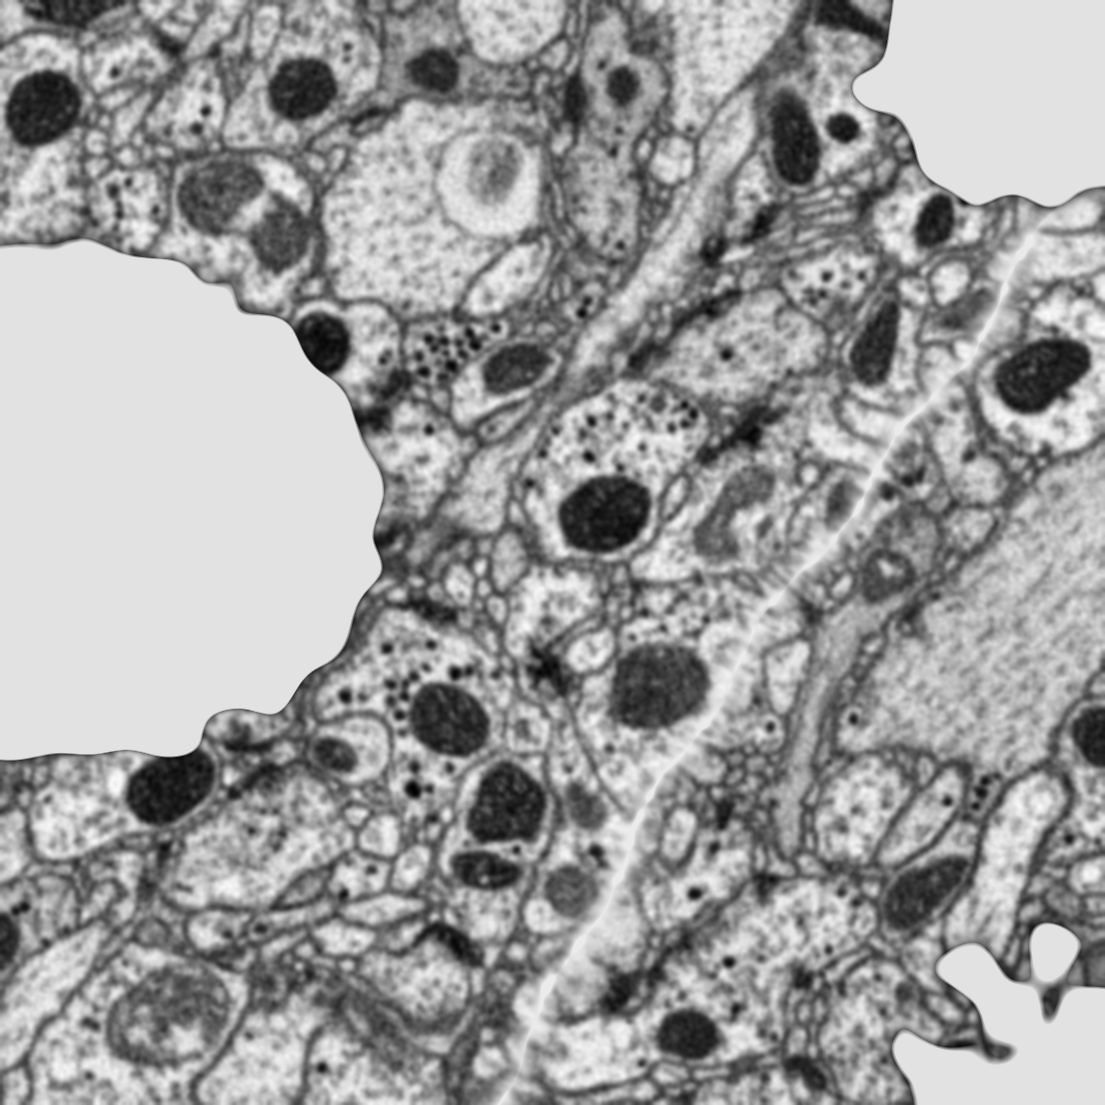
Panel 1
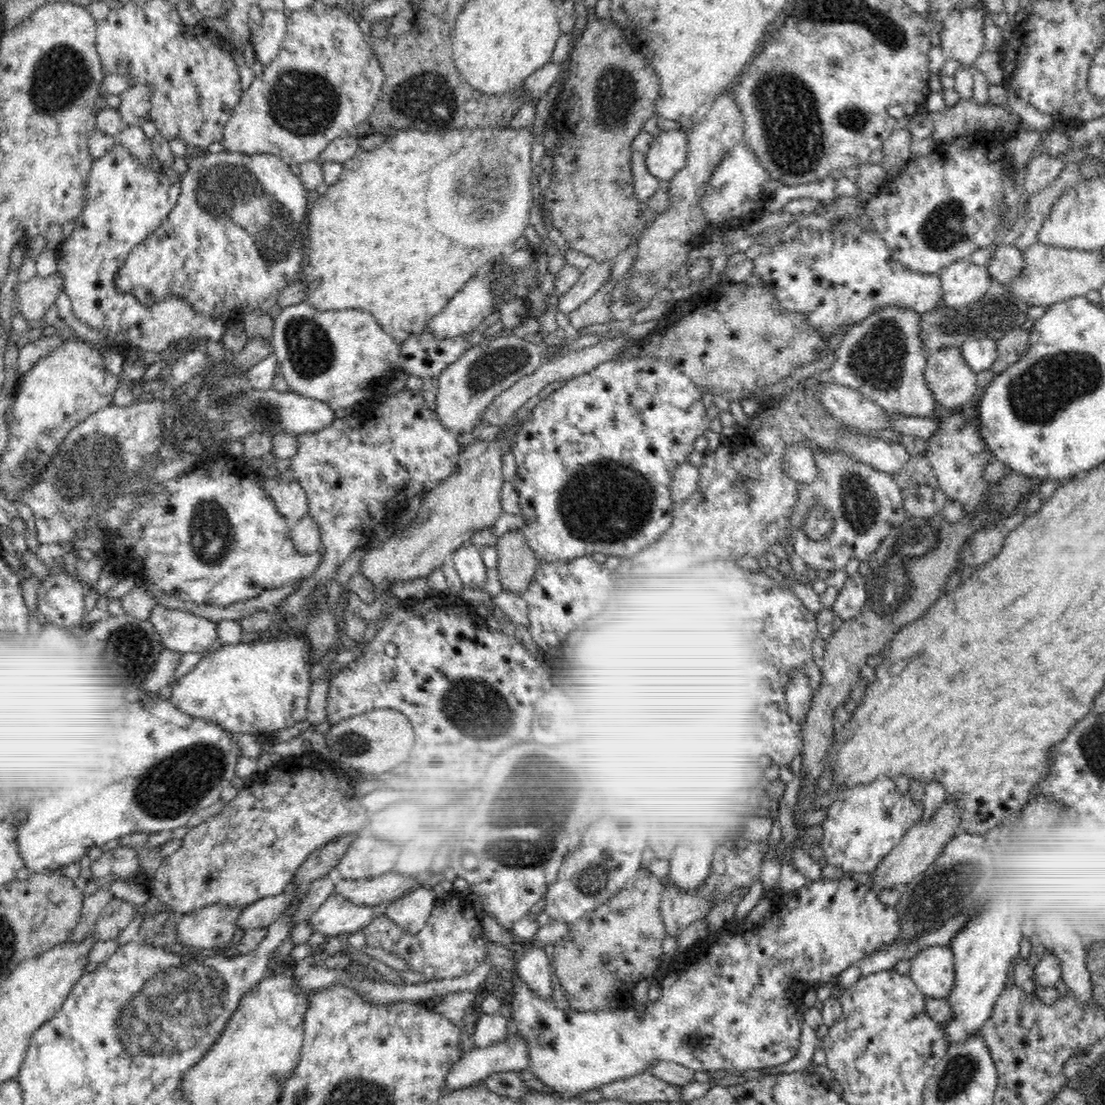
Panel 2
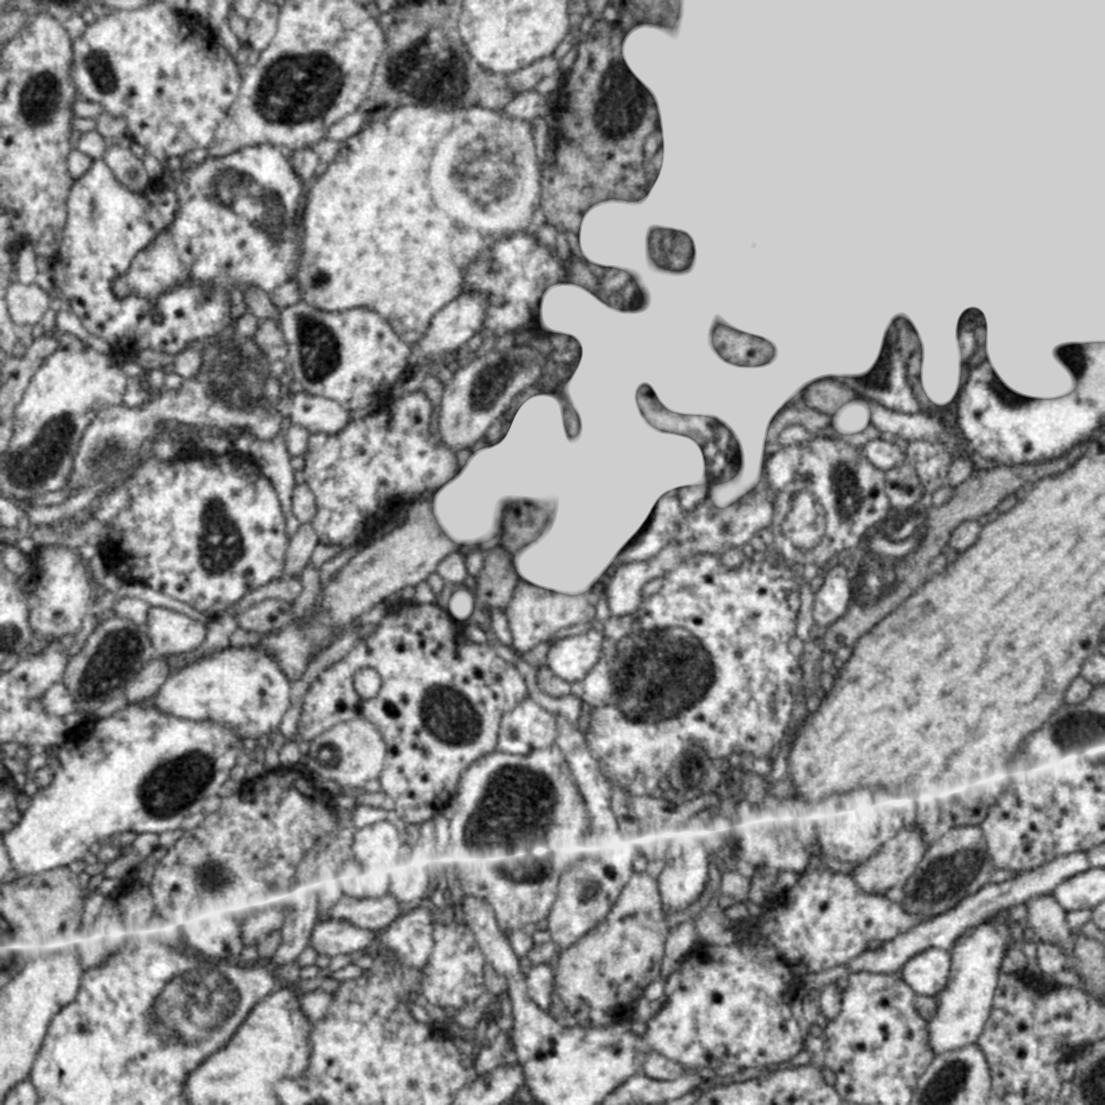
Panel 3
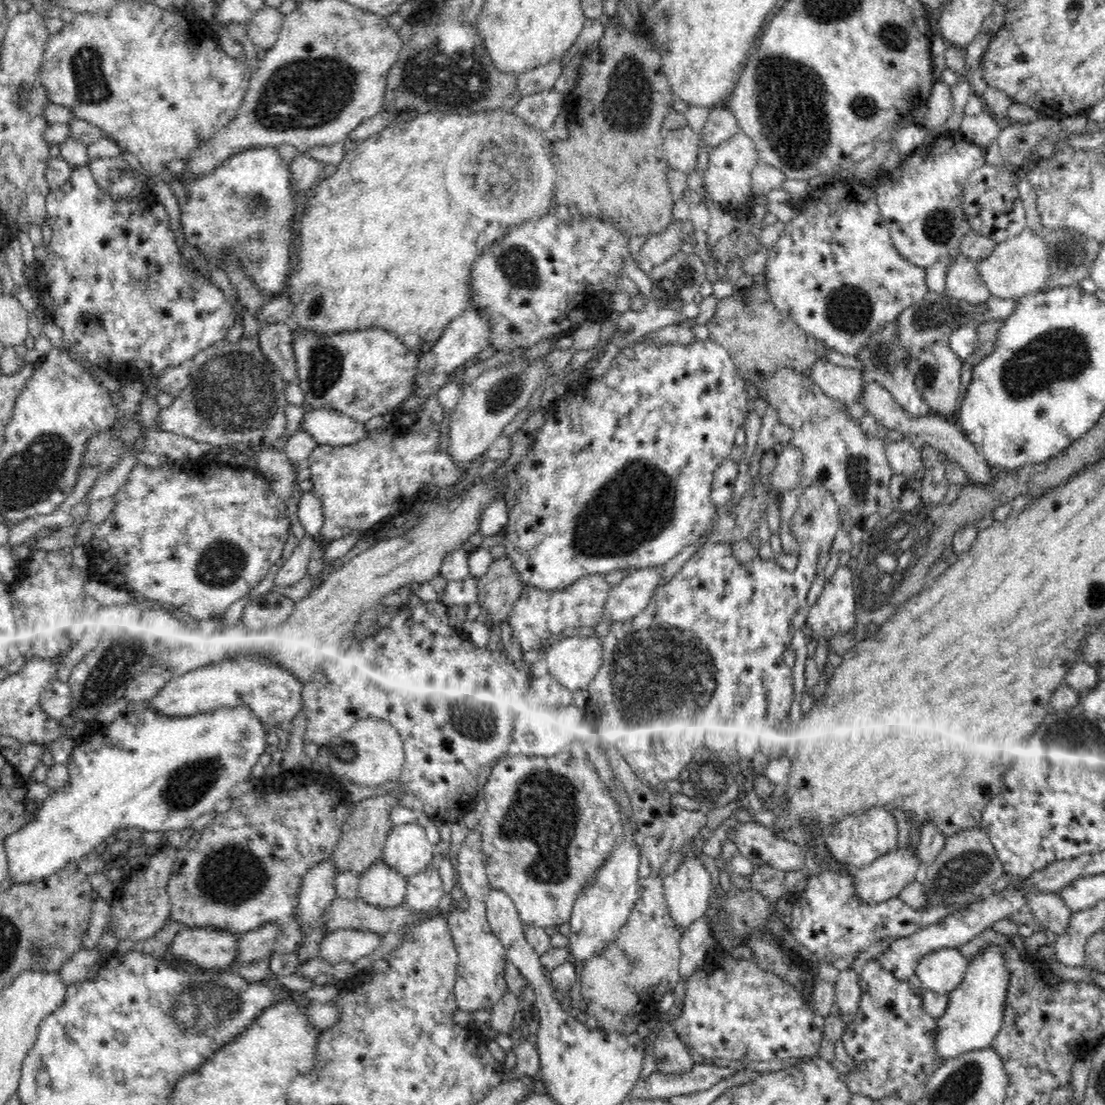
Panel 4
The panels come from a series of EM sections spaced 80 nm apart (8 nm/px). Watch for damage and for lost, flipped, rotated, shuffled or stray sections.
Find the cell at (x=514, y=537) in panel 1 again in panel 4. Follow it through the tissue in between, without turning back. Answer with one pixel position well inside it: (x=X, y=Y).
(x=499, y=589)

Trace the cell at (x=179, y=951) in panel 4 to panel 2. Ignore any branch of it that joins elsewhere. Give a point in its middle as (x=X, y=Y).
(x=209, y=927)

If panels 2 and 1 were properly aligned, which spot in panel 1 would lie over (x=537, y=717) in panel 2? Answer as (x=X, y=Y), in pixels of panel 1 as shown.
(x=510, y=728)

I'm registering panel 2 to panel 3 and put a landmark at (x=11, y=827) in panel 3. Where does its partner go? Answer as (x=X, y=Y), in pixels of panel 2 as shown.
(x=15, y=831)

